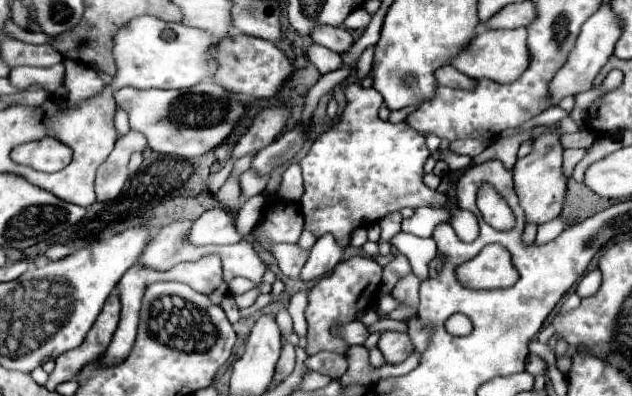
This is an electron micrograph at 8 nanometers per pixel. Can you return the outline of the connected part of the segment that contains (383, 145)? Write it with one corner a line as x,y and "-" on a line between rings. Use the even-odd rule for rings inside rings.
357,82
343,84
347,106
329,130
321,132
301,160
305,194
301,210
305,228
317,238
331,232
341,246
363,224
373,224
391,212
403,208
437,206
445,202
445,194
431,190
423,182
423,166
429,158
425,136
407,122
393,124
379,118
383,96
375,88
361,88

